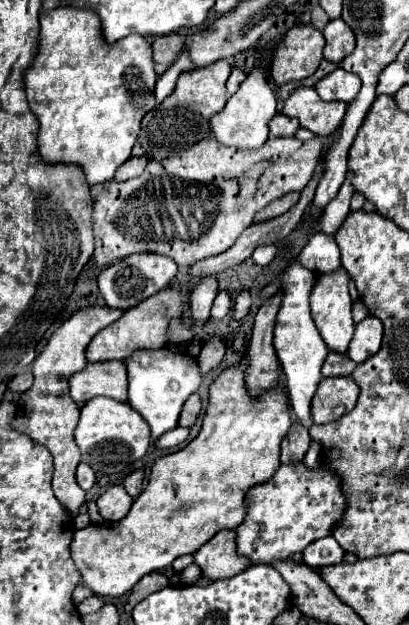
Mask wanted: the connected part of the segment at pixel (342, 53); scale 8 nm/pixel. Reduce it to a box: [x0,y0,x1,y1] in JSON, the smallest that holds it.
[323,19,355,63]

